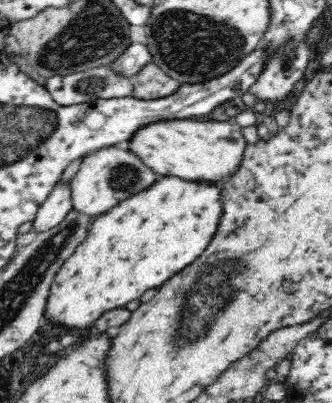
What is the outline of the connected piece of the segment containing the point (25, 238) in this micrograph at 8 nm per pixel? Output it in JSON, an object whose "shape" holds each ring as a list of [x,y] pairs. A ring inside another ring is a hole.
{"shape":[[[70,181],[56,184],[45,199],[45,203],[39,208],[34,221],[32,221],[32,229],[25,234],[18,233],[16,243],[18,246],[29,245],[37,233],[52,229],[55,225],[58,225],[72,209]]]}

